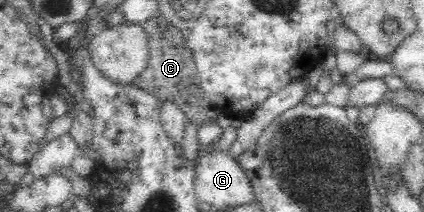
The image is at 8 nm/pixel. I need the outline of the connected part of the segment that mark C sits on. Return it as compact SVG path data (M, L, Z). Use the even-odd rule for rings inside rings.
M147 20L144 31L149 38L149 54L146 67L139 73L139 76L131 82L134 87L151 93L161 104L163 101L171 101L181 109L186 116L186 121L194 125L215 123L218 110L203 92L200 87L200 76L196 69L194 54L187 49L185 37L180 30L169 26L159 28L157 20Z

